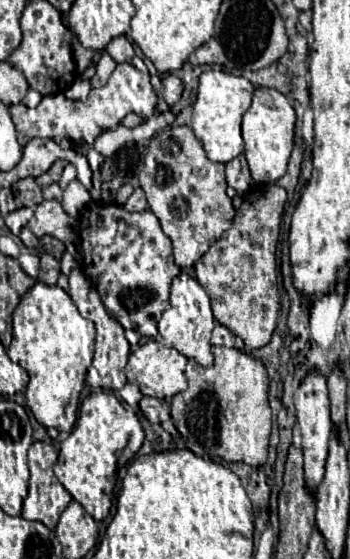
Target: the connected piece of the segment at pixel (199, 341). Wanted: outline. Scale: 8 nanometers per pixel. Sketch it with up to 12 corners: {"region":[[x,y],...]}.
{"region":[[188,272],[172,282],[158,322],[166,346],[202,366],[214,362],[214,316]]}

